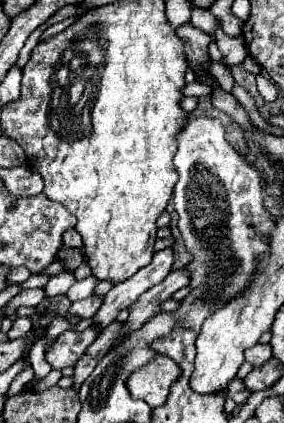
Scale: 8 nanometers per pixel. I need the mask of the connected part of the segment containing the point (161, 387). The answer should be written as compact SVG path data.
M157 355L153 361L145 363L143 369L135 369L127 377L127 387L133 399L143 399L149 407L159 407L165 403L171 385L181 375L181 369L167 355Z

